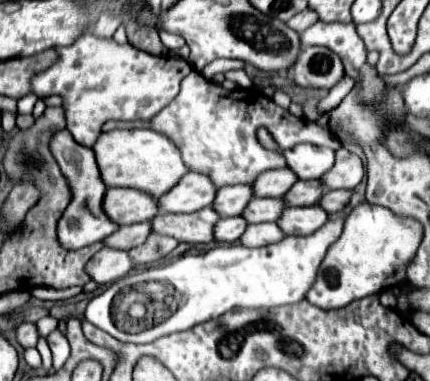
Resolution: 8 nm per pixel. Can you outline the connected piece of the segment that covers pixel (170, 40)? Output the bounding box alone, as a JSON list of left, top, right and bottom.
[157,26,185,52]

